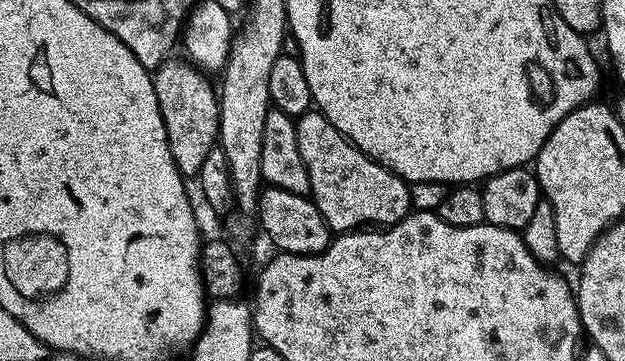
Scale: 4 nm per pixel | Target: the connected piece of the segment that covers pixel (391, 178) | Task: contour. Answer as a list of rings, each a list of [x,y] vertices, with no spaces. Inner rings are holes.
[[[318,109],[300,114],[295,119],[295,127],[297,148],[301,151],[301,160],[305,160],[305,172],[309,172],[309,197],[327,221],[328,230],[386,228],[412,213],[410,185],[358,150]]]

